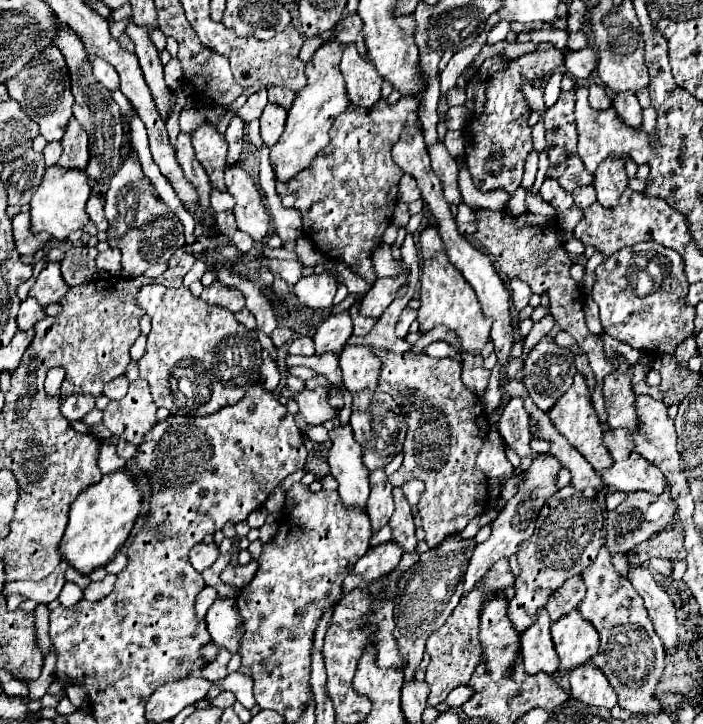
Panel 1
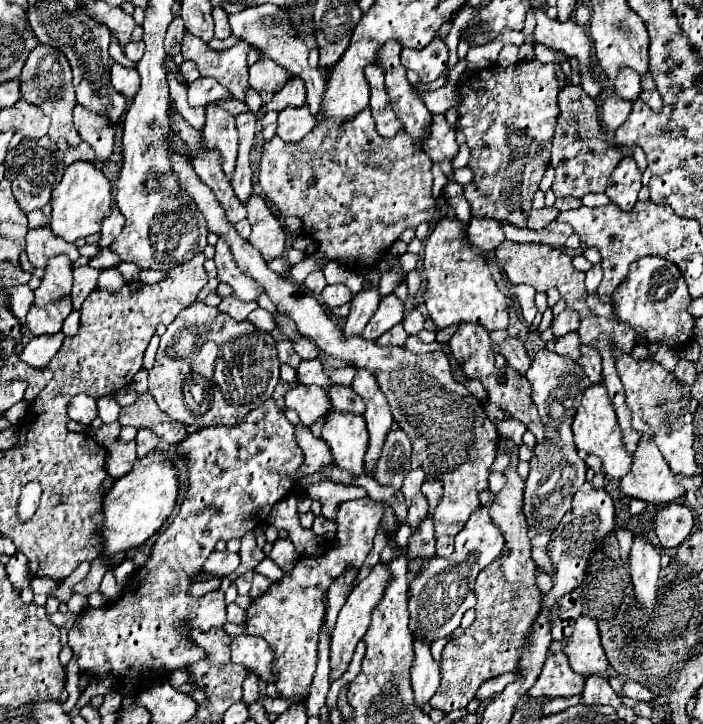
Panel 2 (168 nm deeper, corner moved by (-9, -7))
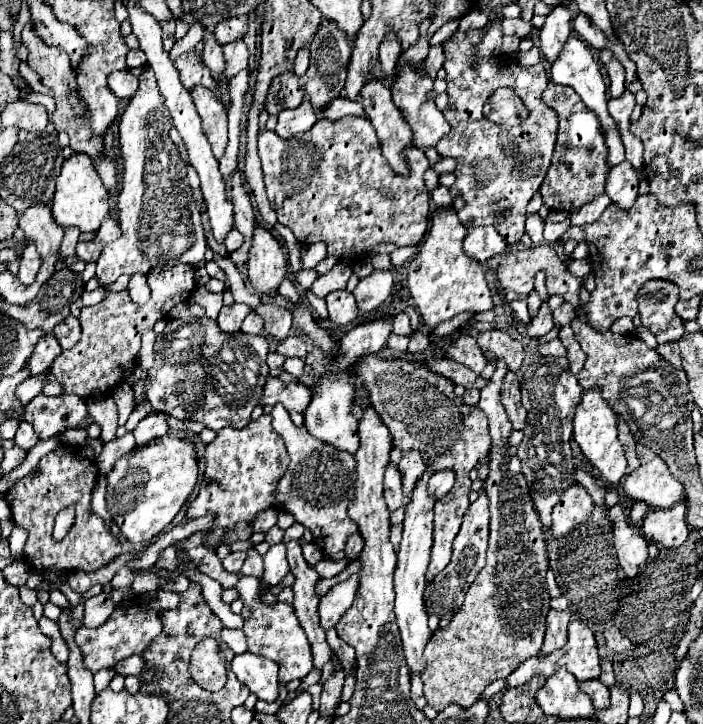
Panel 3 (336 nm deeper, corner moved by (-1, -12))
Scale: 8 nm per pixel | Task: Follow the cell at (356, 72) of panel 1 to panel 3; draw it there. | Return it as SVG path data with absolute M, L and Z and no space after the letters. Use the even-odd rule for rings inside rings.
M373 80L363 86L359 102L377 132L383 156L387 158L389 166L397 174L407 176L409 164L407 158L403 158L403 150L411 146L411 128L403 120L399 108L395 108L391 90L383 86L383 82Z

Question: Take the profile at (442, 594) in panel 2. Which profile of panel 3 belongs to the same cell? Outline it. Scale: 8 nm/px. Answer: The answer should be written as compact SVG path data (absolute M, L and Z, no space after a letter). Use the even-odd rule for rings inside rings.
M485 486L479 490L479 498L469 506L469 510L463 516L463 524L461 530L453 542L453 558L451 564L439 574L435 576L433 582L427 584L427 606L435 606L435 604L443 604L447 594L467 594L469 586L473 584L473 580L477 578L477 574L483 570L485 566L485 550L487 550L487 538L489 538L489 498L485 494Z

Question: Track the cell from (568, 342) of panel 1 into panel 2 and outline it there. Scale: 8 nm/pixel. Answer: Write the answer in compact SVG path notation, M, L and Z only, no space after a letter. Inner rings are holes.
M573 331L573 333L567 333L563 337L557 339L555 343L555 353L561 353L561 355L569 355L573 359L579 359L581 357L581 351L579 351L581 343L579 343L579 335Z

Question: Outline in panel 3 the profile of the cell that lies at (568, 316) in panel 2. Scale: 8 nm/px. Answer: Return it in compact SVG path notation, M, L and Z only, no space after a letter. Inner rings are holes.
M563 302L559 308L553 310L553 318L557 326L567 326L575 318L575 308L569 302Z

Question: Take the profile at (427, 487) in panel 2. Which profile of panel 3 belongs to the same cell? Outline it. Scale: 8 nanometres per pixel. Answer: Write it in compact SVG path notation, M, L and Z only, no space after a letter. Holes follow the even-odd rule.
M439 470L435 472L435 476L431 476L431 484L429 484L429 492L435 496L435 500L443 498L455 484L455 472L453 470Z

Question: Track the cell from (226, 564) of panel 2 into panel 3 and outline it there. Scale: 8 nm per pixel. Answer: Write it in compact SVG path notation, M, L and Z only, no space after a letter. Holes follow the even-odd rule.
M233 552L223 560L223 566L225 566L227 572L239 572L245 558L247 558L247 552Z

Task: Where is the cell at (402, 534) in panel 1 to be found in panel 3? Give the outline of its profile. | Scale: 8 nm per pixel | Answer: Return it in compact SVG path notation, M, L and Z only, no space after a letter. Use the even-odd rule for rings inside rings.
M405 450L403 452L403 460L399 462L399 472L403 476L403 492L409 496L419 480L419 476L423 474L425 462L419 454L419 450Z

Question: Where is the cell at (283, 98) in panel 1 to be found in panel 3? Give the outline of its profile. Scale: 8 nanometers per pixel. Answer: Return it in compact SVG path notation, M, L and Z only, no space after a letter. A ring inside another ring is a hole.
M287 70L273 78L265 100L265 110L271 116L277 116L281 110L297 108L303 102L303 96L305 92L303 92L301 78L293 70Z

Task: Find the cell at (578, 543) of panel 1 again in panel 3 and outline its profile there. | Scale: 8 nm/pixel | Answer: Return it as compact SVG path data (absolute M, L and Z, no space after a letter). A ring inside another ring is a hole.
M569 486L559 502L553 508L553 524L551 530L555 536L565 536L571 532L577 524L585 522L593 510L593 500L585 492L583 486Z

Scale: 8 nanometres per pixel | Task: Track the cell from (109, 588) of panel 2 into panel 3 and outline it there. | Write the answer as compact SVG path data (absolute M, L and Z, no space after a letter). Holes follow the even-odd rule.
M101 592L99 596L93 596L85 602L85 626L87 628L99 628L109 620L113 614L115 604L111 602L107 592Z

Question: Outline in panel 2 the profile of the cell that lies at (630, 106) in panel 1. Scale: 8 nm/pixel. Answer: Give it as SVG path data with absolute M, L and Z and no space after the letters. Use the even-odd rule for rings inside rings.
M621 71L619 79L615 79L613 85L615 85L615 93L627 101L637 101L643 93L641 75L635 71Z

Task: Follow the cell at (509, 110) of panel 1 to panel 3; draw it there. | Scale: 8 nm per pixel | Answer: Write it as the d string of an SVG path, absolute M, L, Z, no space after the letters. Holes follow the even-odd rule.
M481 29L467 30L467 32L457 30L449 40L443 42L443 48L445 48L443 68L447 70L445 80L447 80L447 94L449 94L449 104L443 110L443 114L445 114L445 120L449 122L451 130L447 136L443 136L443 140L439 140L439 144L435 148L437 148L439 156L453 156L457 160L457 168L455 168L457 180L449 190L453 196L453 208L457 210L457 216L463 222L463 226L465 228L495 226L497 232L507 240L507 244L517 244L521 240L521 236L525 234L525 208L527 208L531 196L539 190L539 186L547 174L547 168L551 164L551 156L553 156L555 140L557 140L557 116L555 116L555 110L547 108L541 102L541 94L549 84L543 64L525 68L513 56L507 56L507 54L477 58L475 50L477 50L479 42L483 40L483 35ZM501 86L513 88L515 94L519 98L523 98L525 106L531 110L529 118L519 124L517 128L513 128L513 132L505 132L505 126L489 122L483 116L483 104L487 102L491 92Z

